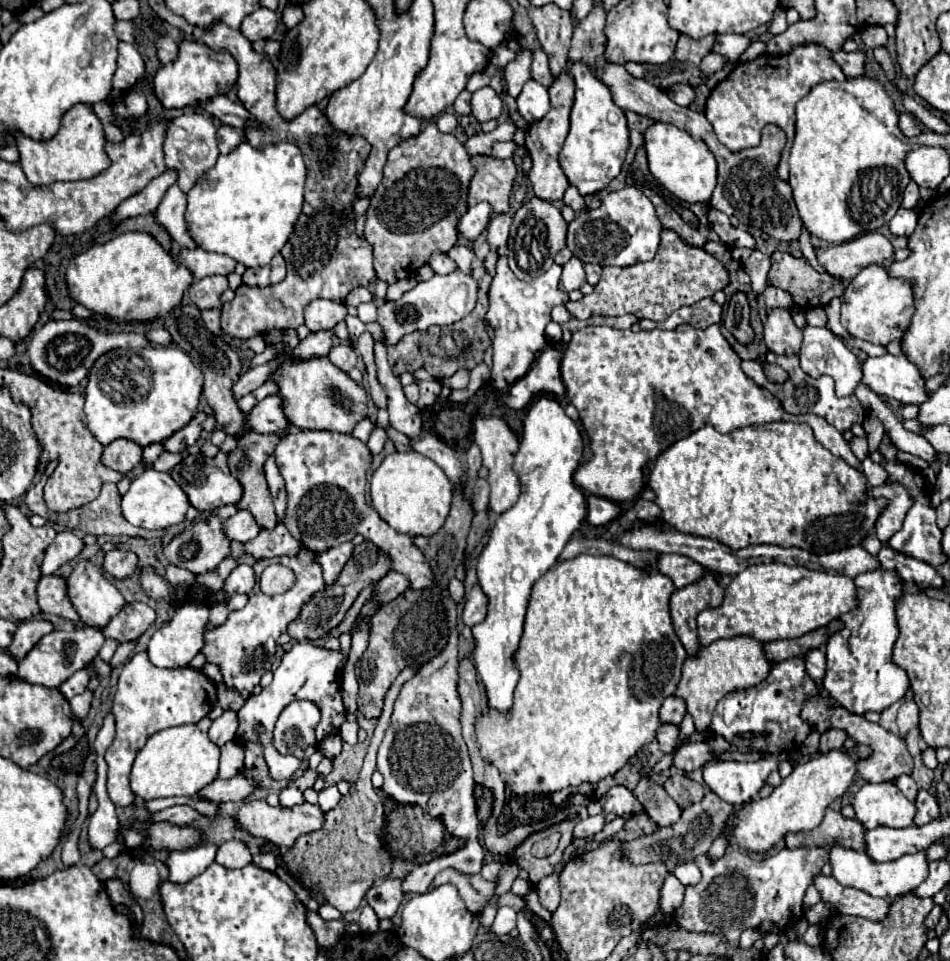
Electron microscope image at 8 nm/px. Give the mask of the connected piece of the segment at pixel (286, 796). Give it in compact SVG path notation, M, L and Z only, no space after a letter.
M284 788L282 792L280 792L280 804L282 806L286 806L286 808L292 808L292 806L296 806L296 804L302 804L304 802L304 796L302 796L302 792L298 790L298 788Z

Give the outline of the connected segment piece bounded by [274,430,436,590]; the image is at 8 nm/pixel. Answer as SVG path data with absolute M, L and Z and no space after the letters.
M302 430L284 436L276 446L274 458L288 490L288 510L284 524L296 540L300 540L310 550L322 552L342 544L344 540L352 540L354 534L362 534L388 554L392 560L392 570L406 574L414 590L434 588L436 578L432 568L428 566L424 554L420 554L420 550L414 546L412 538L392 530L366 502L366 470L372 462L372 456L364 442L338 432Z

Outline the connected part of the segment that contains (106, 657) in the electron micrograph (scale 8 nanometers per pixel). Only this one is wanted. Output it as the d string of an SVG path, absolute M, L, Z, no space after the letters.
M106 640L104 642L104 646L100 648L100 652L98 652L98 658L102 660L102 662L110 662L110 658L112 658L112 654L116 652L116 648L118 648L118 642L116 640Z

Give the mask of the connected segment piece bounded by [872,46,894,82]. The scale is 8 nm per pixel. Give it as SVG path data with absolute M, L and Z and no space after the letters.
M874 48L872 50L874 52L874 58L876 58L876 62L884 68L884 72L886 72L886 76L894 82L894 66L892 66L892 60L890 60L890 54L888 54L888 50L886 48Z

